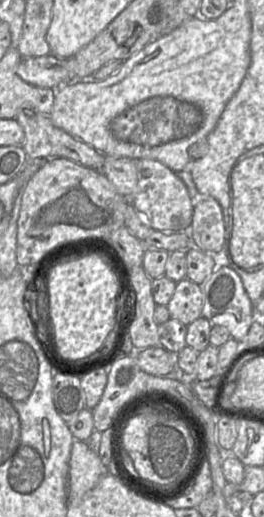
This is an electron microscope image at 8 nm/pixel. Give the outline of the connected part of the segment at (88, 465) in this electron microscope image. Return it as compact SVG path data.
M74 440L69 460L68 501L81 498L93 489L103 474L104 466L98 453L85 441Z

